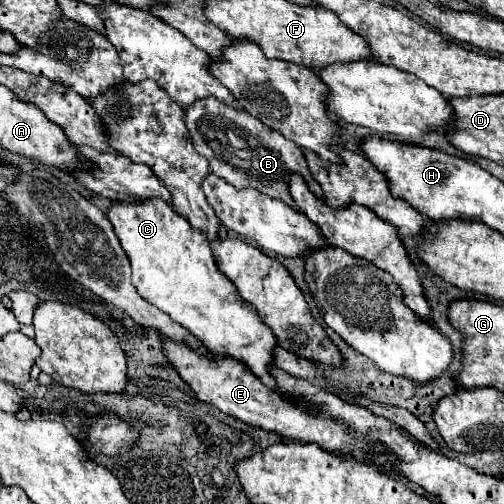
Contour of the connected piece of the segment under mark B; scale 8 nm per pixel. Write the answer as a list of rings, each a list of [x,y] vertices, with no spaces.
[[[213,96],[197,100],[197,104],[185,108],[185,112],[187,112],[185,122],[191,132],[195,150],[209,160],[211,172],[215,176],[229,182],[237,190],[243,188],[261,190],[263,194],[279,198],[281,202],[297,210],[297,204],[289,192],[289,176],[301,174],[307,180],[311,192],[323,198],[321,186],[317,186],[317,182],[311,178],[303,150],[291,140],[285,140],[285,136],[281,136],[279,132],[265,126],[261,120],[253,118],[249,112],[229,108],[227,104],[215,100]]]

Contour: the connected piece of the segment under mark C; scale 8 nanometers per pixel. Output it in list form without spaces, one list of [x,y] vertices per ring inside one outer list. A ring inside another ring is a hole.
[[[163,200],[115,204],[107,216],[129,256],[133,270],[131,278],[139,294],[197,336],[215,356],[235,358],[249,366],[267,388],[279,388],[277,380],[269,372],[277,340],[273,338],[271,328],[261,322],[257,310],[249,302],[245,304],[245,300],[241,300],[233,282],[225,280],[227,276],[221,276],[205,236],[193,232],[189,222],[175,214],[175,210]]]

